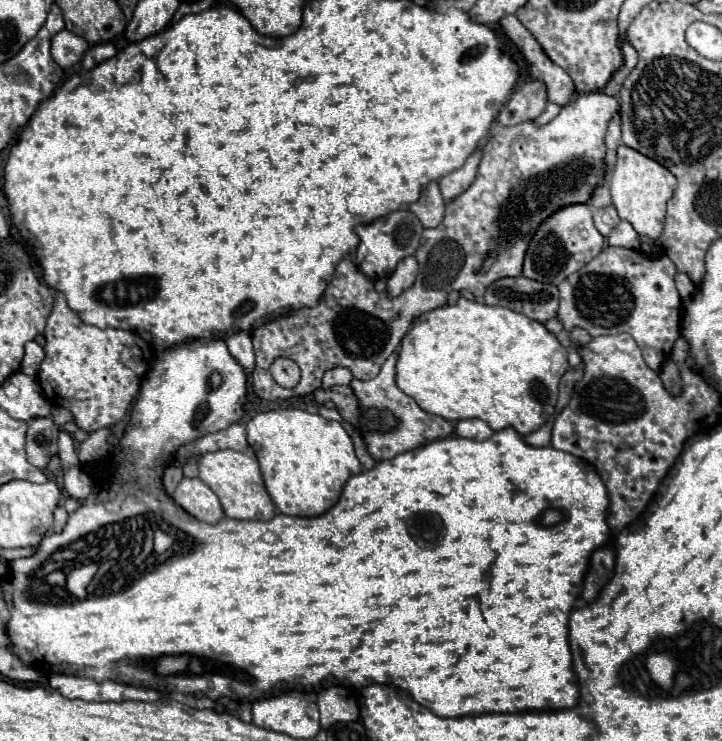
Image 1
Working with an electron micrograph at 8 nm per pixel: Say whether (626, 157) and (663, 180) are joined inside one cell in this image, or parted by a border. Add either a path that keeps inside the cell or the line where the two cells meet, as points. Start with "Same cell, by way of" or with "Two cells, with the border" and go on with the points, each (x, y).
Same cell, by way of (638, 182)

